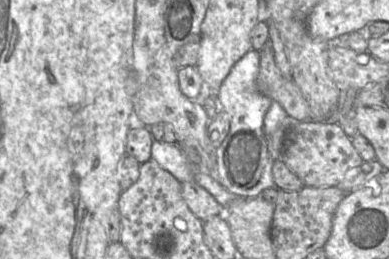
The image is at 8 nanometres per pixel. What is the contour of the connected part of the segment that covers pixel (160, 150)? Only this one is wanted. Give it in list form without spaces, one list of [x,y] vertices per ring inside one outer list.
[[[152,141],[151,160],[172,174],[180,183],[194,179],[192,164],[186,154],[175,144]]]

